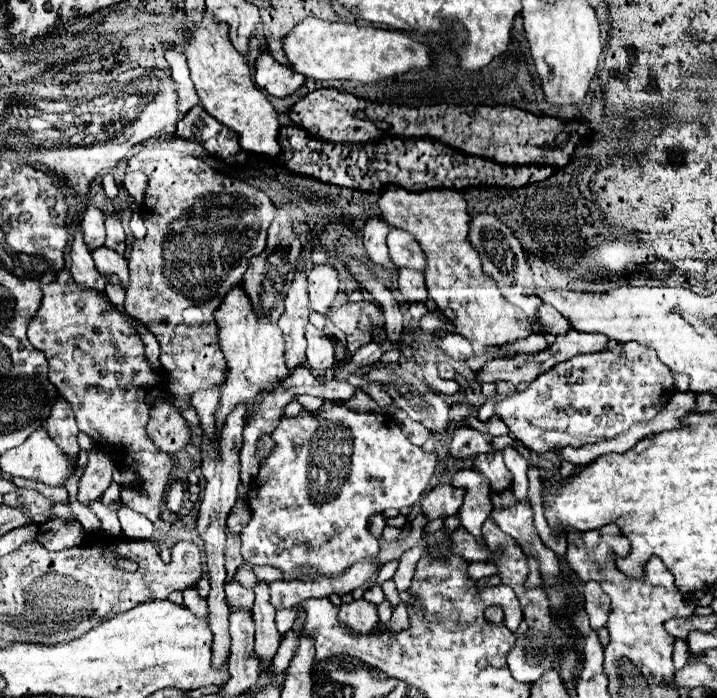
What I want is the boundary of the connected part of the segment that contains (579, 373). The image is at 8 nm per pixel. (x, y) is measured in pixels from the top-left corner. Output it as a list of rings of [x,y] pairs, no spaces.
[[[619,344],[611,350],[593,352],[593,356],[573,356],[561,364],[555,364],[549,372],[537,376],[531,384],[515,394],[497,402],[495,414],[507,424],[511,434],[519,442],[525,444],[531,452],[559,452],[567,446],[581,448],[585,444],[595,444],[601,440],[615,438],[617,434],[631,428],[633,422],[653,420],[671,400],[673,390],[669,388],[669,380],[673,380],[671,370],[661,364],[654,350],[639,344]]]

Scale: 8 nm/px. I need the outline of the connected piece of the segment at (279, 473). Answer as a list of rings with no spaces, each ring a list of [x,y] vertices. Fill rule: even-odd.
[[[325,400],[319,410],[303,408],[295,418],[281,416],[271,438],[275,446],[261,458],[259,474],[247,492],[251,522],[241,532],[241,554],[247,562],[281,568],[287,580],[295,580],[303,572],[335,576],[357,560],[375,556],[379,546],[367,528],[367,518],[389,508],[413,506],[437,466],[437,454],[425,454],[413,446],[395,418],[381,412],[357,412],[337,400]]]

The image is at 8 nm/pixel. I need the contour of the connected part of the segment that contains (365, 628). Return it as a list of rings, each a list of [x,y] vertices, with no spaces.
[[[357,598],[351,604],[339,606],[339,622],[353,632],[353,636],[367,636],[373,632],[377,624],[377,608],[375,604]]]

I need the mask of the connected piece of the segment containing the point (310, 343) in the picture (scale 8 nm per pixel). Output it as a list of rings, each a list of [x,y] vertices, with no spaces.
[[[313,324],[305,326],[305,338],[307,338],[307,362],[315,370],[327,370],[335,364],[333,356],[333,344],[323,334],[323,330],[315,328]]]

